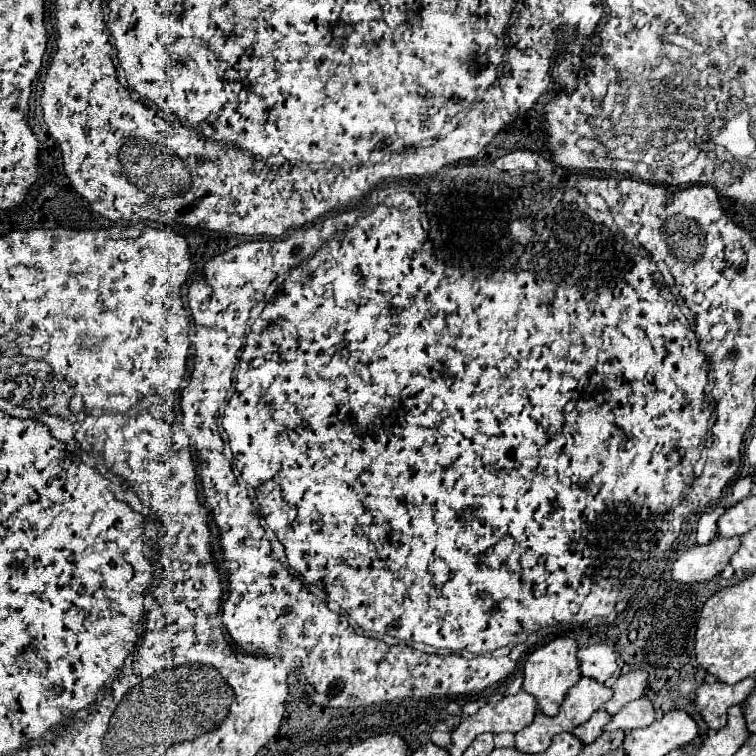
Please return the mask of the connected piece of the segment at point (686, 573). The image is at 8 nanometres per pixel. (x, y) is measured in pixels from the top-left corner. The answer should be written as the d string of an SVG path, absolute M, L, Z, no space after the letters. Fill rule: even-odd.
M740 537L714 539L708 545L694 545L682 553L682 557L672 565L672 579L682 585L706 583L714 579L738 551Z

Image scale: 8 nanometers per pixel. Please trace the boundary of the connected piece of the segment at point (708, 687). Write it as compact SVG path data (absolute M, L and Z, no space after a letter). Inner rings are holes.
M746 677L736 685L726 685L718 681L708 681L696 691L696 711L702 715L704 723L718 731L726 725L726 709L732 705L740 705L746 695L754 689L754 677Z

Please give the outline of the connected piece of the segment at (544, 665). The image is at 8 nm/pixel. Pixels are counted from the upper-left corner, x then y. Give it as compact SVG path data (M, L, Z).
M558 637L558 639L552 639L550 643L546 643L544 647L532 651L528 655L528 659L526 659L526 665L524 665L524 685L522 685L522 689L536 699L538 709L544 715L548 715L548 717L552 717L552 715L558 713L560 699L580 679L576 651L578 651L578 643L574 639L570 639L570 637Z

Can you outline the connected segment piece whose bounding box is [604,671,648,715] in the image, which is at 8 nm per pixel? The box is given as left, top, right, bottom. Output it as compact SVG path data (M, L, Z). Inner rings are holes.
M630 671L626 675L620 675L618 681L612 685L612 699L604 703L604 711L614 715L618 713L626 703L640 699L644 695L648 683L648 675L644 671Z

